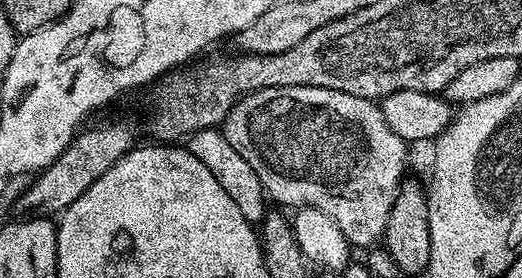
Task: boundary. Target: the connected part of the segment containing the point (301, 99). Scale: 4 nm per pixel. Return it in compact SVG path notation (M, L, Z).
M318 86L267 88L243 96L228 111L222 131L224 140L234 146L239 159L248 163L249 170L277 200L277 205L289 204L292 210L313 208L322 210L322 214L330 214L349 245L356 247L357 244L363 250L383 241L390 210L404 184L410 144L388 128L379 103Z

